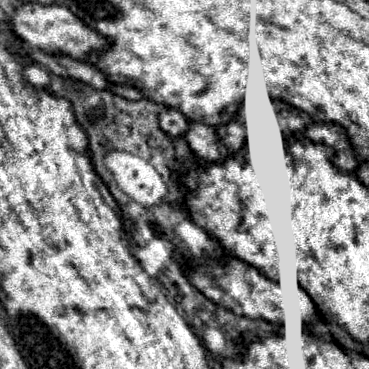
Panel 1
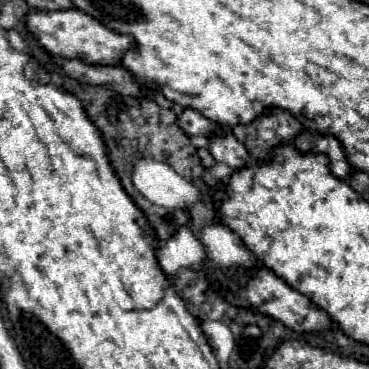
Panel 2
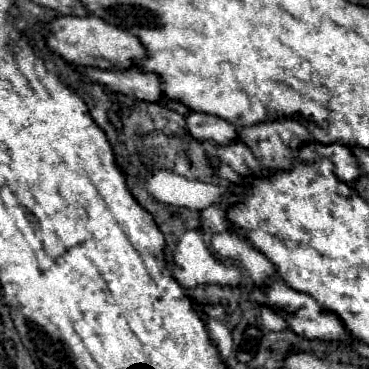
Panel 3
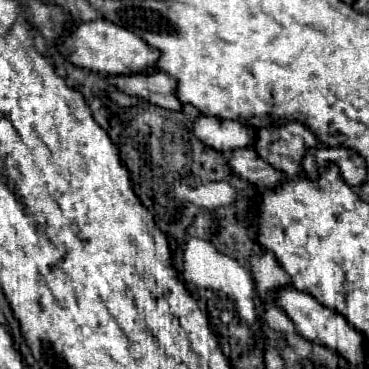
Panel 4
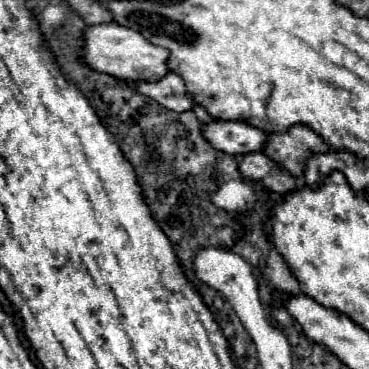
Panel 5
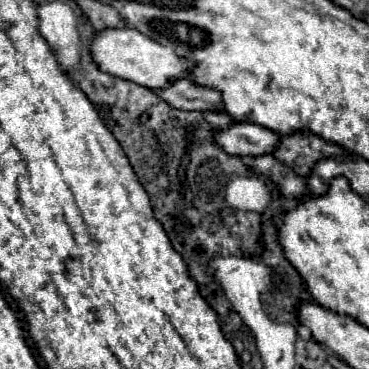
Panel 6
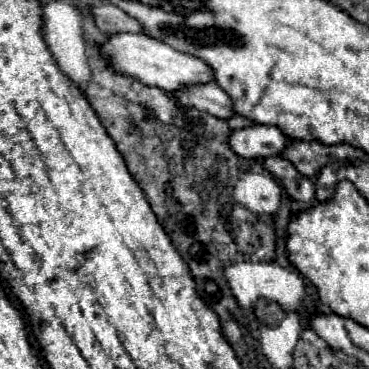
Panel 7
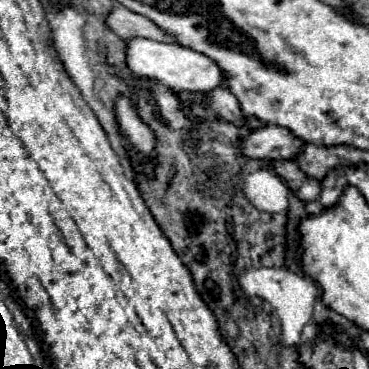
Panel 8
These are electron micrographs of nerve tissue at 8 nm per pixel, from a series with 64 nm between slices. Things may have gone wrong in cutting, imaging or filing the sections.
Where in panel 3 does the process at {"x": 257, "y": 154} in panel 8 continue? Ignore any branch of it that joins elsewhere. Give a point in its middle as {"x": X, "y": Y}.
{"x": 206, "y": 129}

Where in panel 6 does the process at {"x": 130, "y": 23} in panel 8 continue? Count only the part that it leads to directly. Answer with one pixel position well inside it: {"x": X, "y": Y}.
{"x": 103, "y": 17}

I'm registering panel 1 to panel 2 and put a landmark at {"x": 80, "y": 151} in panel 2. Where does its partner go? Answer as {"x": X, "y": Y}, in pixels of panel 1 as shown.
{"x": 73, "y": 152}

